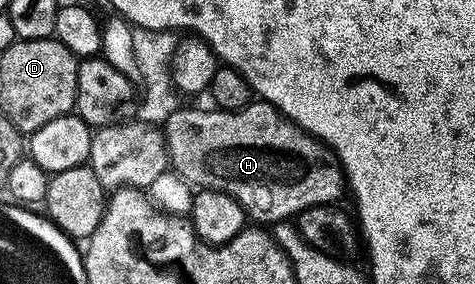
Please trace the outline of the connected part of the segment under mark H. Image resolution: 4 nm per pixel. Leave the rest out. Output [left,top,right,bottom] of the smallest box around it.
[161,101,345,225]

